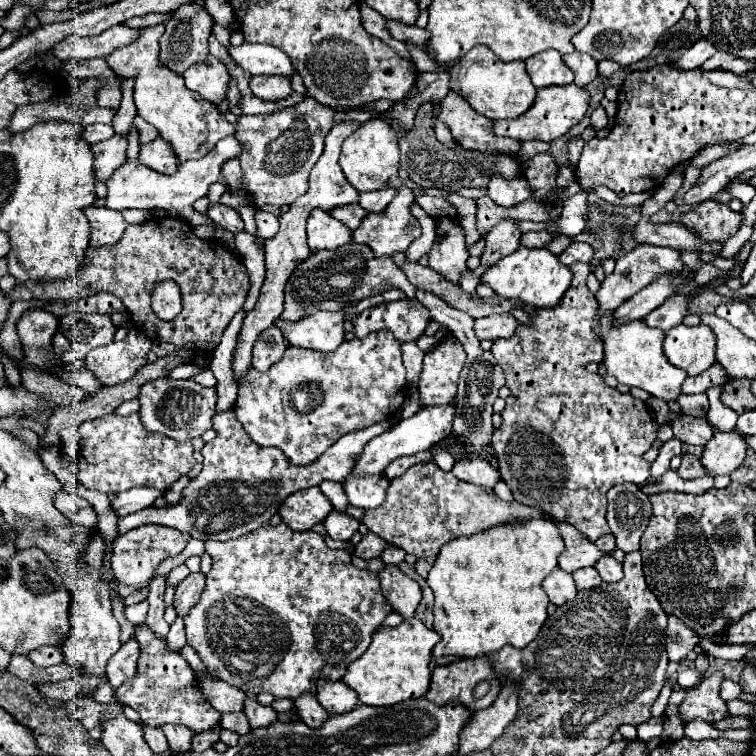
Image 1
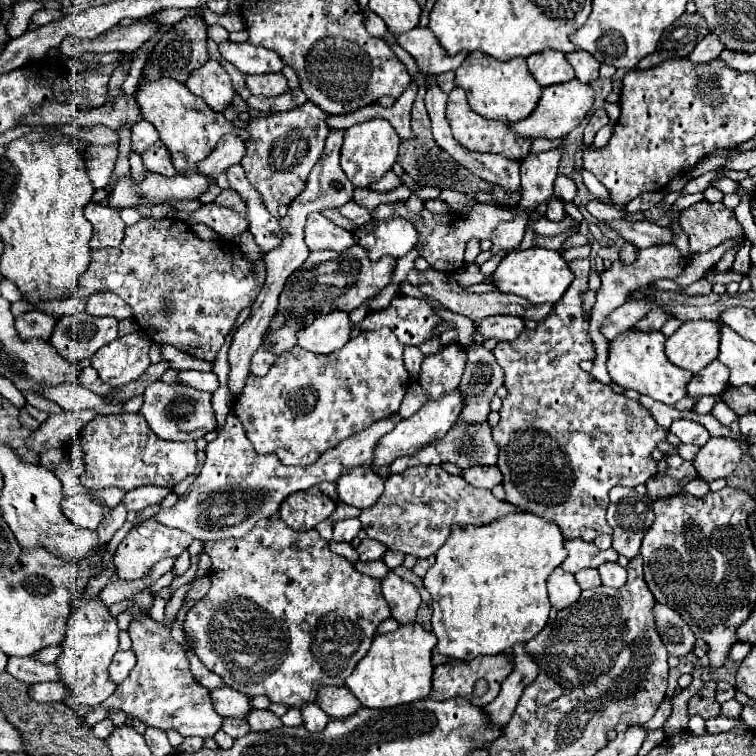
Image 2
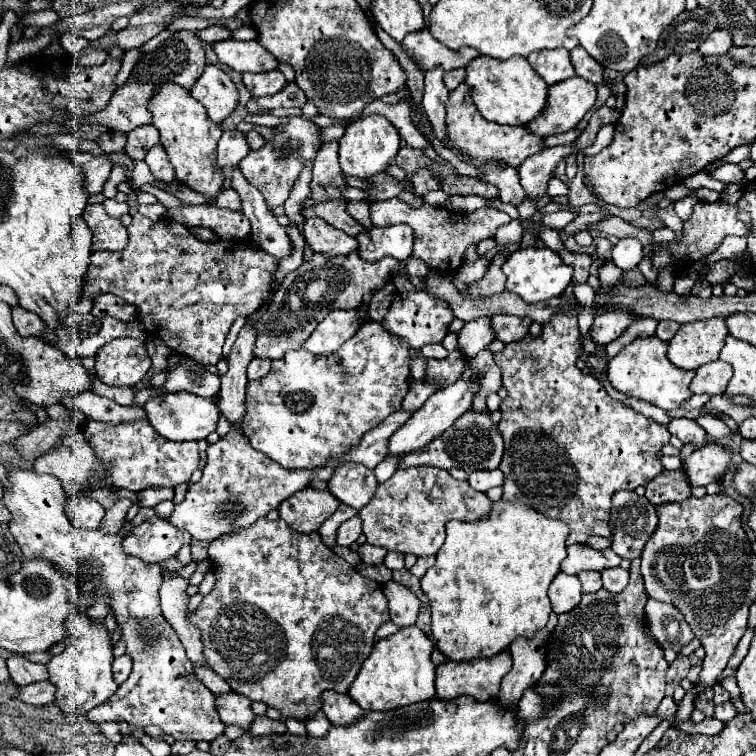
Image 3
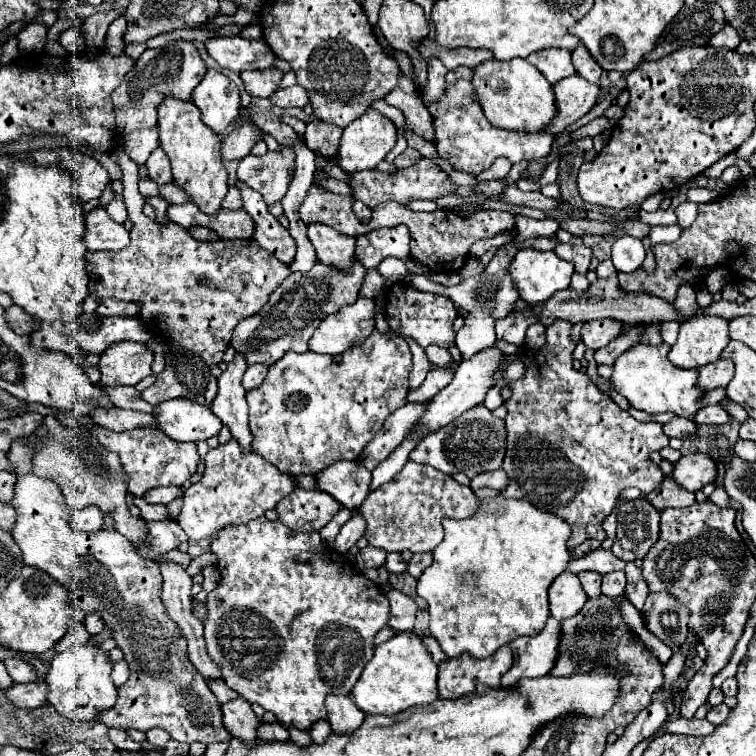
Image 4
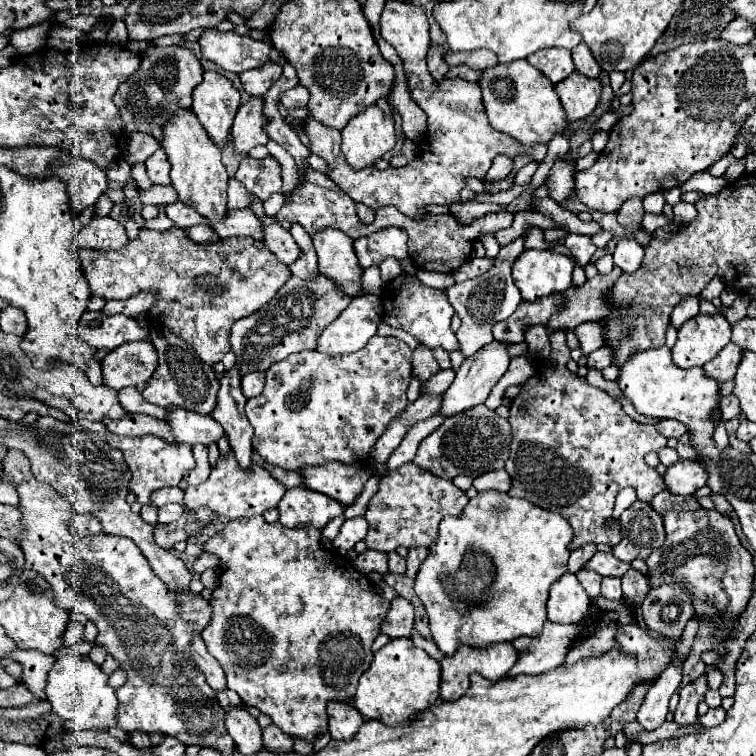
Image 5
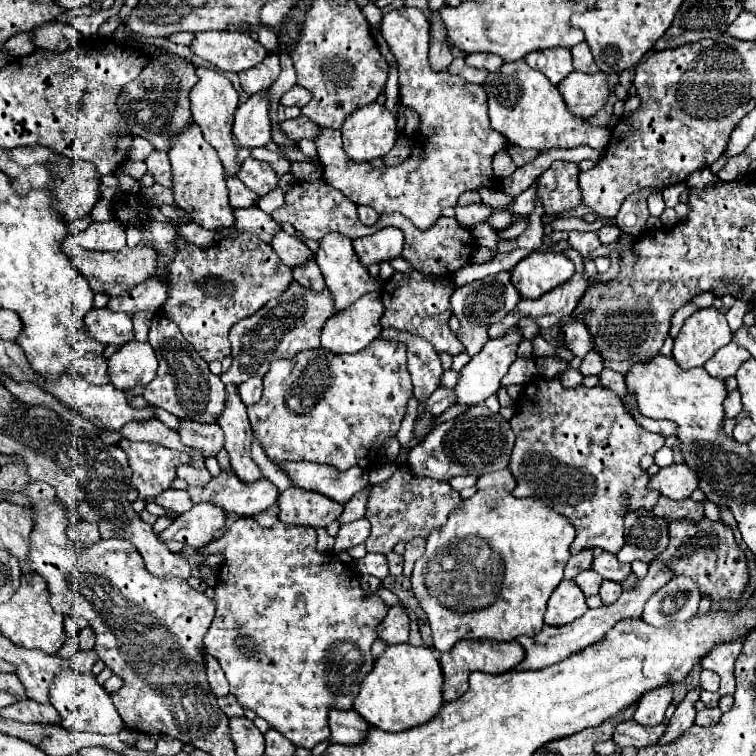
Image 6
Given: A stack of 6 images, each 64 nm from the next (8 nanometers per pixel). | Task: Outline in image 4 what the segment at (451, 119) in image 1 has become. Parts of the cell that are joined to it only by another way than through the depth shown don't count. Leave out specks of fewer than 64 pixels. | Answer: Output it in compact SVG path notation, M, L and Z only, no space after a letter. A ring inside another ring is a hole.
M456 80L452 86L446 86L444 98L440 98L438 102L426 104L426 108L434 120L436 152L440 158L448 160L450 166L458 172L466 172L466 174L476 176L482 170L490 168L490 164L500 156L510 158L510 162L540 160L552 148L552 134L548 134L548 132L528 136L522 132L508 132L508 130L494 128L486 120L486 116L480 108L476 90L472 88L470 80Z

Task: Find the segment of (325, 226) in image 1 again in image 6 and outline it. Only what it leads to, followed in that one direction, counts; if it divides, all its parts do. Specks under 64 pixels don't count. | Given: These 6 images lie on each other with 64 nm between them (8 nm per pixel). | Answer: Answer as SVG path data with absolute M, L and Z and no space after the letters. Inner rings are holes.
M328 234L320 240L320 248L316 252L316 262L322 270L322 276L326 280L326 288L332 292L334 304L336 304L336 312L350 308L350 304L354 304L360 296L368 294L368 292L376 292L382 286L380 278L374 278L368 274L366 266L360 264L354 248L352 248L352 240L348 240L342 234Z

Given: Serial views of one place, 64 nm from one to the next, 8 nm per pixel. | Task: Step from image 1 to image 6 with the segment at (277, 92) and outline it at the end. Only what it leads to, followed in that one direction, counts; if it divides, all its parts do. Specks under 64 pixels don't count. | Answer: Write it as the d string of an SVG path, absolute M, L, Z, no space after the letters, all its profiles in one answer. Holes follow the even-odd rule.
M268 54L256 68L240 72L240 86L246 94L258 94L264 88L270 88L280 74L280 62L276 54Z

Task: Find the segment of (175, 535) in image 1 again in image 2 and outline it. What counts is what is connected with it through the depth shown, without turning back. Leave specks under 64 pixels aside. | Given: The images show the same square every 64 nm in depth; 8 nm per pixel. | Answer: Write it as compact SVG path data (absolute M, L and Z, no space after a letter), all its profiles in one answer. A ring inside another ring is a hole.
M154 518L140 522L138 526L134 526L128 536L120 542L120 546L116 548L116 556L114 556L114 564L116 564L116 572L120 580L138 580L142 576L146 576L150 572L150 568L162 560L162 558L176 558L182 554L182 550L186 550L192 543L193 537L176 528L168 528L160 522L156 522Z

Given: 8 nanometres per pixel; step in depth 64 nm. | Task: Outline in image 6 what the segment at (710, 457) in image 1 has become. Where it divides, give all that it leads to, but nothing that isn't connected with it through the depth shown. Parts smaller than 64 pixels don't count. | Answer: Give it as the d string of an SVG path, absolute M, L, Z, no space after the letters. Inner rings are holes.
M672 464L660 468L648 482L650 490L660 492L670 500L684 500L698 488L698 476L686 464Z

